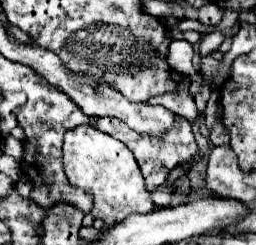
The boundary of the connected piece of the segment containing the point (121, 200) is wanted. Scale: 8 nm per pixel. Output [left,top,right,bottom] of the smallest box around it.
[63,124,155,226]

